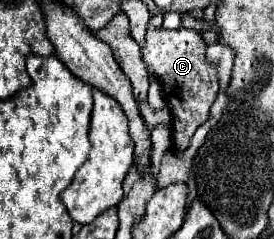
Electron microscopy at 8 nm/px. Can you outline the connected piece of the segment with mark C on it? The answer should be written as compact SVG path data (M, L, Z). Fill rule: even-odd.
M149 25L145 43L141 45L141 59L147 69L159 79L163 87L163 97L171 109L171 137L173 149L185 151L189 145L191 135L199 125L209 119L209 109L217 97L219 79L217 79L217 65L205 59L205 43L195 29L177 27L173 31L165 27Z

